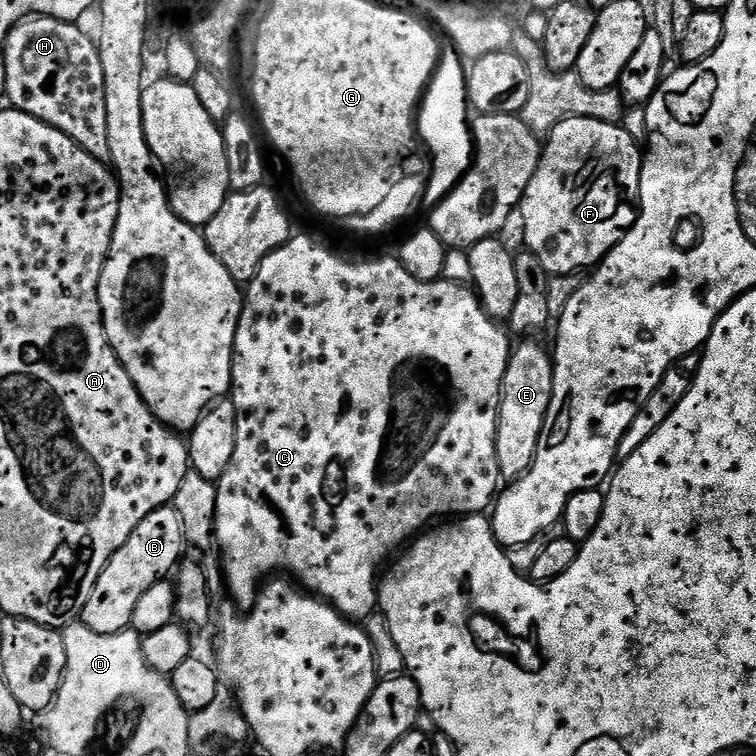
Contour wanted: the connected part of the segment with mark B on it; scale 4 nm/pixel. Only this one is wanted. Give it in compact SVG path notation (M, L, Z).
M175 506L154 510L142 522L138 522L138 530L122 542L122 546L106 562L102 574L98 574L98 582L94 586L94 594L86 598L86 606L78 617L79 623L90 626L94 634L118 634L129 631L132 627L134 609L142 599L142 593L150 590L154 582L173 575L185 555L186 541L182 530L182 518L178 518Z

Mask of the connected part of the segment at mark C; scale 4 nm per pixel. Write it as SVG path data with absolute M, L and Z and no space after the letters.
M299 234L293 235L265 258L262 266L258 266L258 274L254 274L247 284L243 298L244 309L236 331L236 351L232 354L230 389L230 398L238 410L238 438L234 442L234 458L230 458L226 474L215 481L218 494L216 543L227 591L230 596L232 592L241 609L247 610L255 604L265 578L273 574L291 574L301 589L328 601L348 619L363 621L377 611L378 577L382 572L380 563L395 548L403 549L441 518L475 516L487 513L493 507L502 484L496 431L502 378L510 355L509 333L504 333L500 329L503 327L488 315L479 295L471 287L443 278L414 278L400 265L395 255L384 256L381 260L343 260L314 237Z

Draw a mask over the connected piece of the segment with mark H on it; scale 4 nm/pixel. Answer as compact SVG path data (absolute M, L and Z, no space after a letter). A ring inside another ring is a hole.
M28 16L24 20L19 20L10 30L8 40L2 45L2 52L4 52L2 70L6 74L6 86L3 91L8 95L7 103L11 105L11 107L18 109L19 112L30 114L34 118L38 118L58 130L62 130L62 134L74 138L74 142L78 142L78 146L82 146L82 150L86 150L86 154L108 162L110 161L110 137L106 135L106 78L102 74L102 58L100 57L97 41L93 39L93 37L91 40L91 38L79 28L80 26L79 23L71 20L55 20L53 16Z

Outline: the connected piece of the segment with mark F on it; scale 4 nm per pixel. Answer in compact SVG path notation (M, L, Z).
M579 116L558 122L558 126L554 126L554 130L548 133L546 143L540 153L538 170L534 174L534 178L530 178L530 186L526 186L526 194L520 200L518 216L524 219L524 240L528 243L525 244L527 249L535 253L542 262L542 266L546 266L549 274L557 278L562 275L579 273L583 270L582 268L589 267L588 269L591 269L593 266L599 265L600 261L604 259L604 255L630 231L634 226L640 207L640 183L642 182L644 161L641 145L631 137L628 129L619 123L611 124L605 120L596 120L592 116Z

